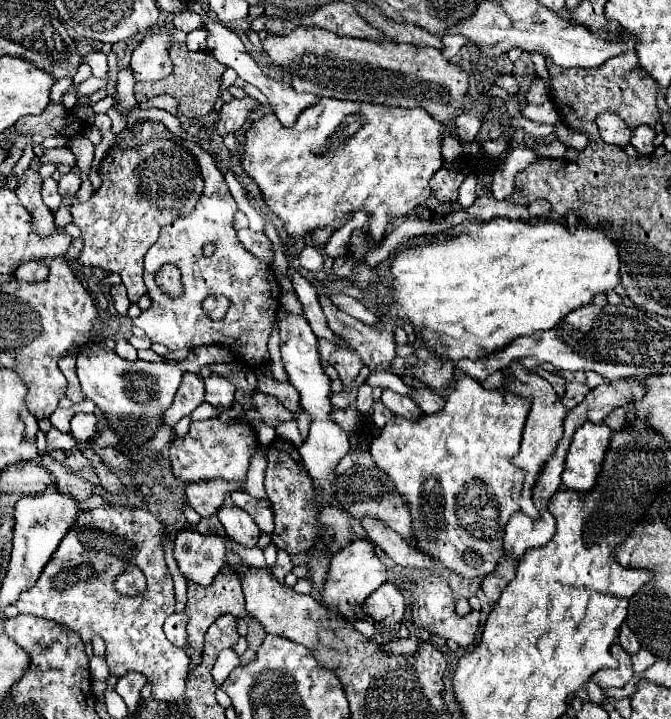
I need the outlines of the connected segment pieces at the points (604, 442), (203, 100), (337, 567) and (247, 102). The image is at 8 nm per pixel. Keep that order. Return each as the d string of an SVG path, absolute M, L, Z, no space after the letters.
M585 421L573 435L565 471L561 475L563 485L575 491L589 491L595 485L595 477L601 471L601 461L609 445L611 429L605 423Z
M175 43L169 49L171 61L173 61L173 73L161 81L155 83L137 83L135 85L135 99L137 101L147 101L153 95L171 95L179 99L179 109L185 117L205 117L213 111L215 101L219 99L221 91L221 77L225 73L225 65L219 63L209 51L189 51L185 43Z
M365 537L363 539L355 539L349 547L345 547L341 553L337 553L337 557L333 557L331 569L329 569L329 577L327 577L325 589L321 593L321 599L327 605L337 605L339 611L347 619L353 619L353 611L351 611L349 605L365 601L385 581L387 581L387 567L379 559L379 555L375 551L375 545L369 539L365 539Z
M249 97L247 99L233 99L231 103L225 103L223 109L219 111L219 121L217 121L219 133L221 135L237 133L255 107L257 107L257 101L249 99Z

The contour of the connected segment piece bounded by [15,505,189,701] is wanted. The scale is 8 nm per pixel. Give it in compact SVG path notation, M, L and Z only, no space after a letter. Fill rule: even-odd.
M105 505L99 509L83 511L81 517L77 517L77 525L65 535L65 541L57 547L57 553L53 553L51 561L45 565L41 577L37 579L37 585L17 599L19 613L31 613L43 619L53 619L61 625L71 627L81 635L81 639L87 643L97 633L103 637L107 645L105 661L109 665L111 675L121 677L127 671L139 671L153 683L153 699L159 701L177 701L185 695L185 679L187 679L187 667L189 657L181 647L175 647L163 633L165 619L175 611L175 591L173 591L173 579L169 575L169 569L163 559L163 539L165 527L145 509L137 507L123 507L123 505ZM127 561L133 561L133 565L141 567L149 577L149 593L141 593L139 597L125 597L113 589L113 581L117 573L123 573Z

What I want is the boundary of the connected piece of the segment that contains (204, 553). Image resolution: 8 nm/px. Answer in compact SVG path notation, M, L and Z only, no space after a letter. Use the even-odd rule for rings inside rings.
M183 529L183 531L177 533L173 555L175 555L177 563L179 563L181 573L183 573L187 579L191 579L191 581L195 581L195 583L199 583L199 585L211 585L213 579L215 579L215 575L227 565L227 561L225 561L227 551L239 555L239 559L243 559L243 561L245 561L247 565L251 565L251 567L265 567L263 551L261 551L257 545L253 545L253 547L243 547L243 545L231 541L227 535L203 535L203 533L191 531L191 529Z

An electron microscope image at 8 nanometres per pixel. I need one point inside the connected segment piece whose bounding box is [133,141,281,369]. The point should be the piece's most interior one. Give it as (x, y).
(250, 285)

